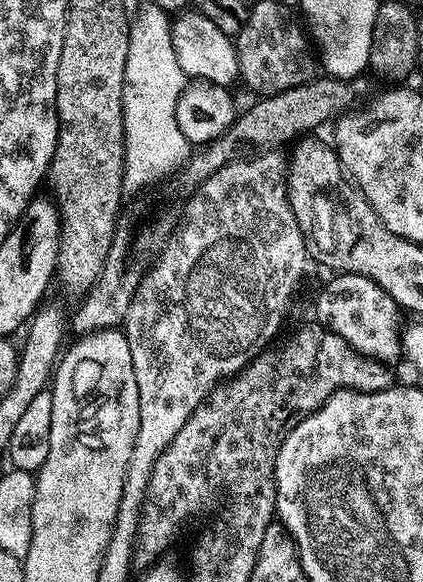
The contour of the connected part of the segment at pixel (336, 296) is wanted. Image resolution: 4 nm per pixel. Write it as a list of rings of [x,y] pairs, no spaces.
[[[343,275],[330,277],[326,288],[318,295],[318,319],[321,326],[332,333],[344,337],[352,349],[364,353],[382,363],[393,364],[402,352],[400,329],[396,321],[400,316],[400,308],[376,281],[368,281],[368,277],[359,275]]]

